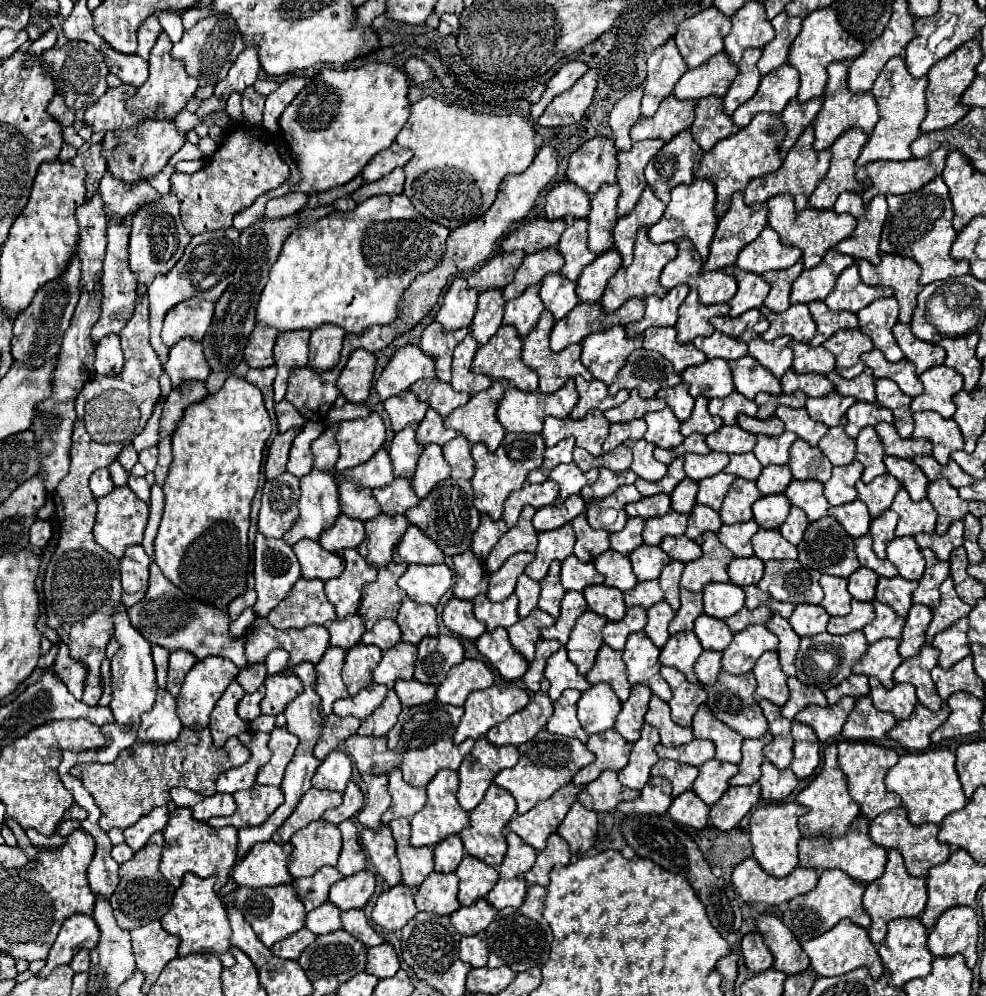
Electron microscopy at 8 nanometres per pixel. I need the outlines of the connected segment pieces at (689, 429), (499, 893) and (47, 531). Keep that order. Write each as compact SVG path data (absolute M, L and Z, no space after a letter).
M698 397L696 405L692 409L692 415L686 421L682 421L682 425L680 425L680 433L684 433L684 437L688 437L692 433L700 433L700 435L706 437L706 435L714 433L722 425L720 417L710 415L706 407L708 407L708 399Z
M508 833L506 841L508 851L500 865L500 879L496 887L488 893L488 903L496 909L522 905L524 893L528 889L524 873L534 865L536 859L536 851L530 845L526 845L518 835Z
M36 519L30 527L30 543L36 547L46 547L46 543L52 537L52 527L46 519Z

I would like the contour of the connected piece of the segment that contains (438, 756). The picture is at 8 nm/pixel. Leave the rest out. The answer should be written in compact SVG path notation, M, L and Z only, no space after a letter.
M436 699L426 705L402 709L394 729L390 729L390 733L388 733L388 747L398 749L402 753L400 771L408 785L426 787L440 769L456 771L460 767L464 755L472 749L472 743L466 741L462 745L454 745L454 739L452 739L462 713L464 713L462 707L444 705Z

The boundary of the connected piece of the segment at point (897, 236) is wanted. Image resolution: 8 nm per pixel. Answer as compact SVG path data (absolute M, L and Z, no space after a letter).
M936 177L926 185L926 189L920 191L922 195L890 195L888 197L888 219L882 229L882 241L880 251L882 253L894 253L902 257L914 259L920 269L920 285L928 285L932 281L940 279L952 279L958 275L966 275L970 271L968 261L954 261L950 257L950 247L956 241L956 231L952 227L952 203L948 195L948 187L942 181L942 177Z

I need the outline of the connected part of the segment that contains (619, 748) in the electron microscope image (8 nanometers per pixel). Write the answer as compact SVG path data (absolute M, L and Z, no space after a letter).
M614 729L608 733L592 735L588 739L586 747L596 755L596 761L592 765L580 769L576 773L576 777L572 779L574 785L582 785L582 787L592 783L604 769L620 771L622 767L626 767L628 755L632 751L632 745L628 741L624 741L624 737L620 737Z

